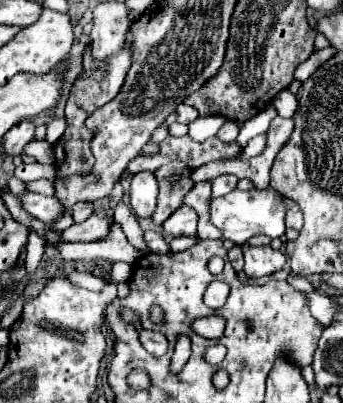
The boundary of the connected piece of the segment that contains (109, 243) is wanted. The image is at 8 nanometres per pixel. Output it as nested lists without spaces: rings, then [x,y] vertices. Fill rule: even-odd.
[[[114,224],[110,236],[100,242],[64,242],[60,254],[64,260],[122,260],[128,264],[134,264],[140,256],[140,252],[126,240],[120,224]]]

